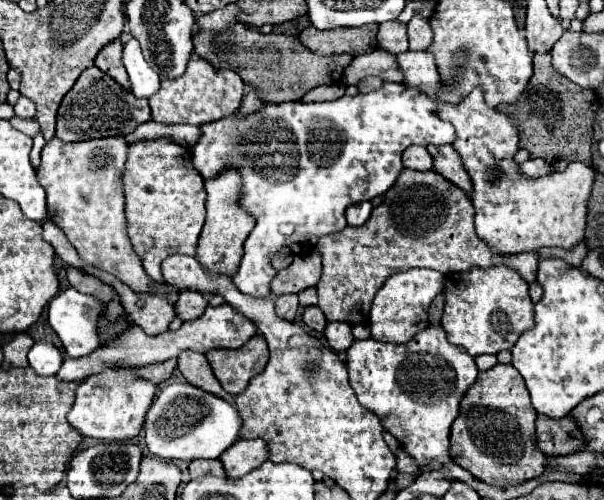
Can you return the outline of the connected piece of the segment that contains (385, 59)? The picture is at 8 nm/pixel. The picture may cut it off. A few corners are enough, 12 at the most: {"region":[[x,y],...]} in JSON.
{"region":[[382,49],[354,57],[344,83],[368,75],[404,81],[396,57]]}

